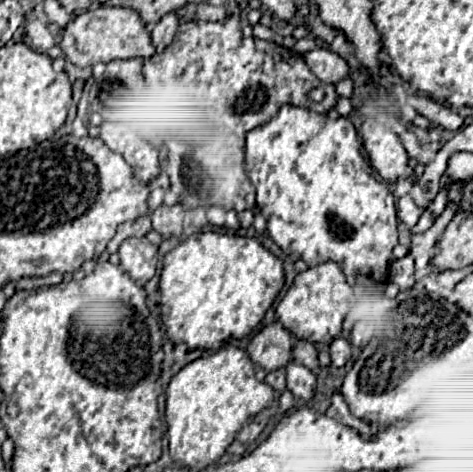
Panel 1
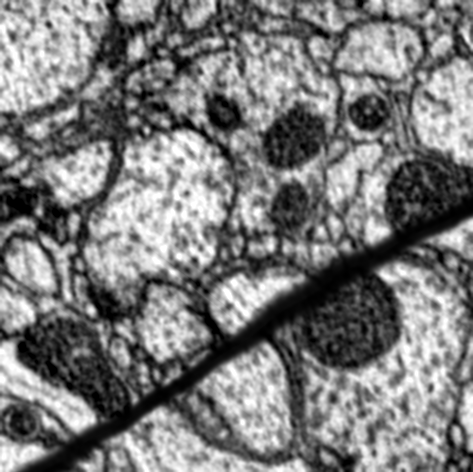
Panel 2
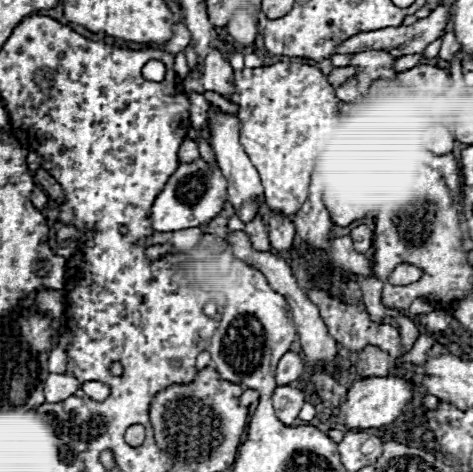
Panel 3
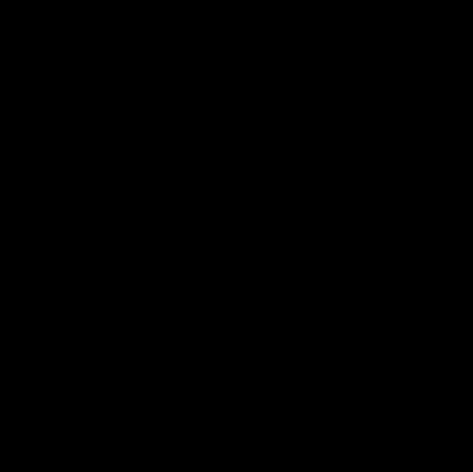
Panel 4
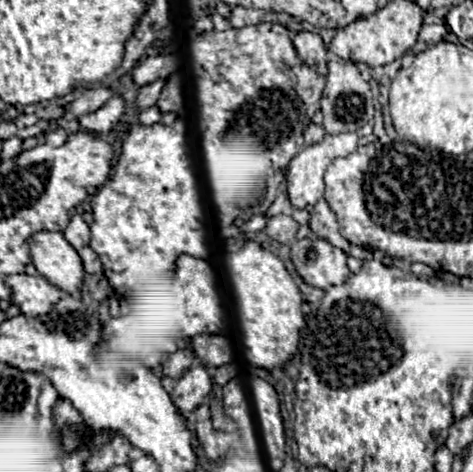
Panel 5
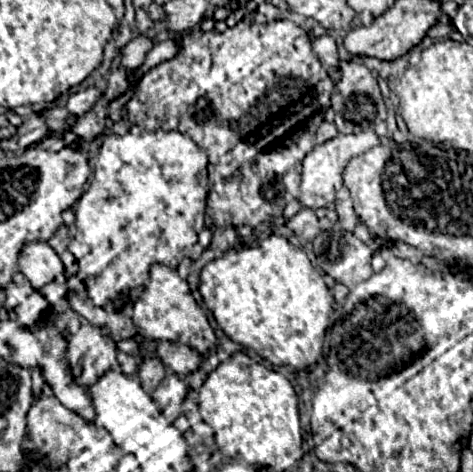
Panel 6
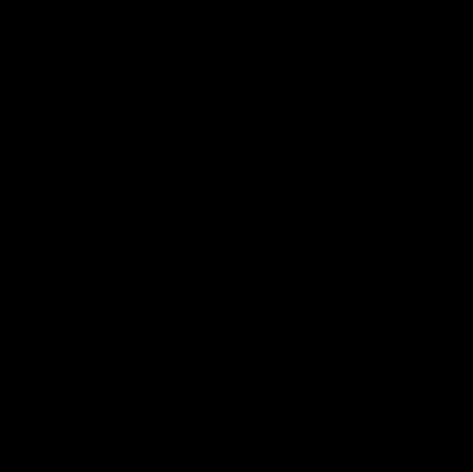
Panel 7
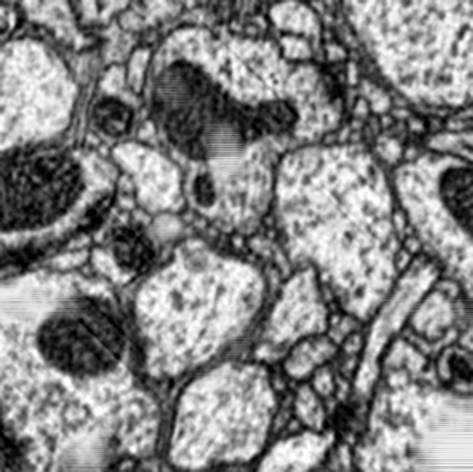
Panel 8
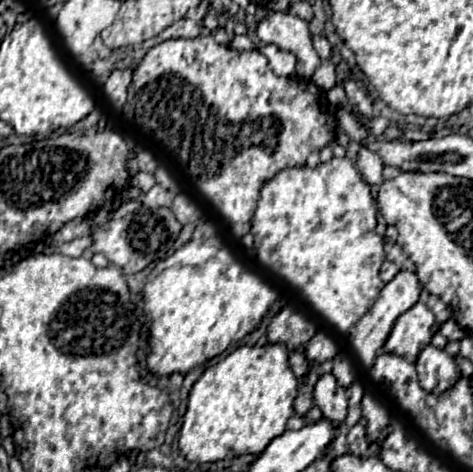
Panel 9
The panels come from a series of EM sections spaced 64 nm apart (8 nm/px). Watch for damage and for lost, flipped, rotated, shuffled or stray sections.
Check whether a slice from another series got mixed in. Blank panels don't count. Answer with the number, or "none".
3

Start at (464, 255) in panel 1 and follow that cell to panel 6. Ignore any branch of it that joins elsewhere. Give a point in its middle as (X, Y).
(40, 264)

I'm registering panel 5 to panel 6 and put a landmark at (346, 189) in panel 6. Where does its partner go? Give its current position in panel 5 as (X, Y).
(329, 193)

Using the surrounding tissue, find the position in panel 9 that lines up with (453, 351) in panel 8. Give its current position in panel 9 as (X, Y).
(438, 364)

